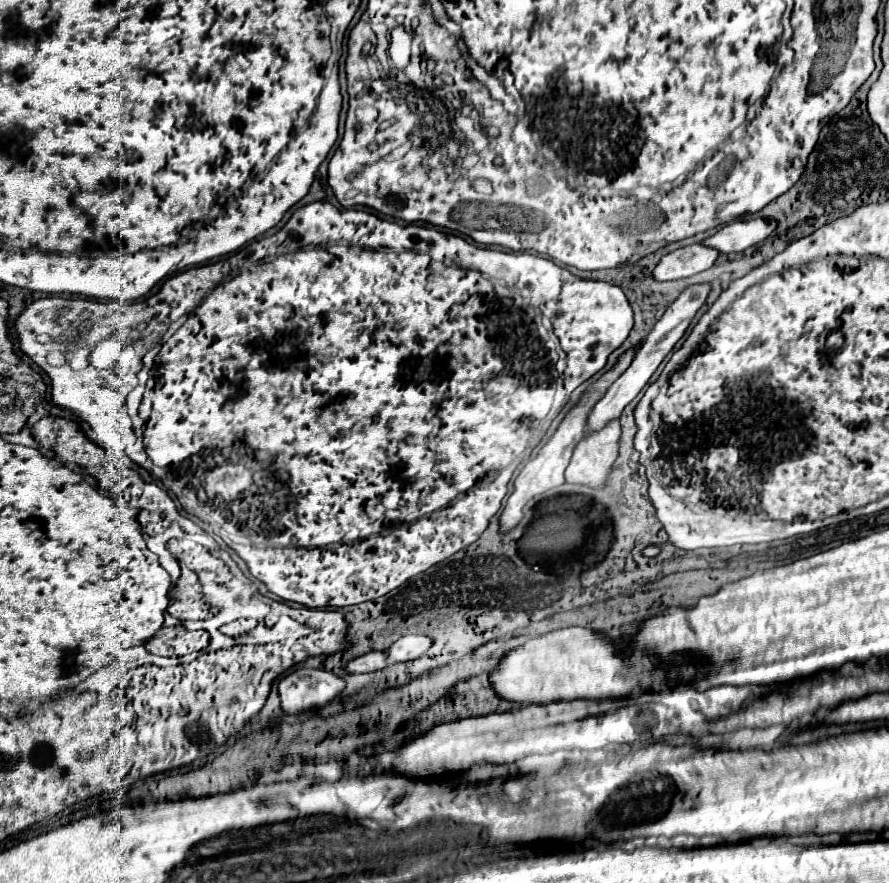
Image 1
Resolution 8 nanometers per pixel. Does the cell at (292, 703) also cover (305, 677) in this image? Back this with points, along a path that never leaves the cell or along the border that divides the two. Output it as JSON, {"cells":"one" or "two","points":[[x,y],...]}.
{"cells":"one","points":[[293,701]]}

